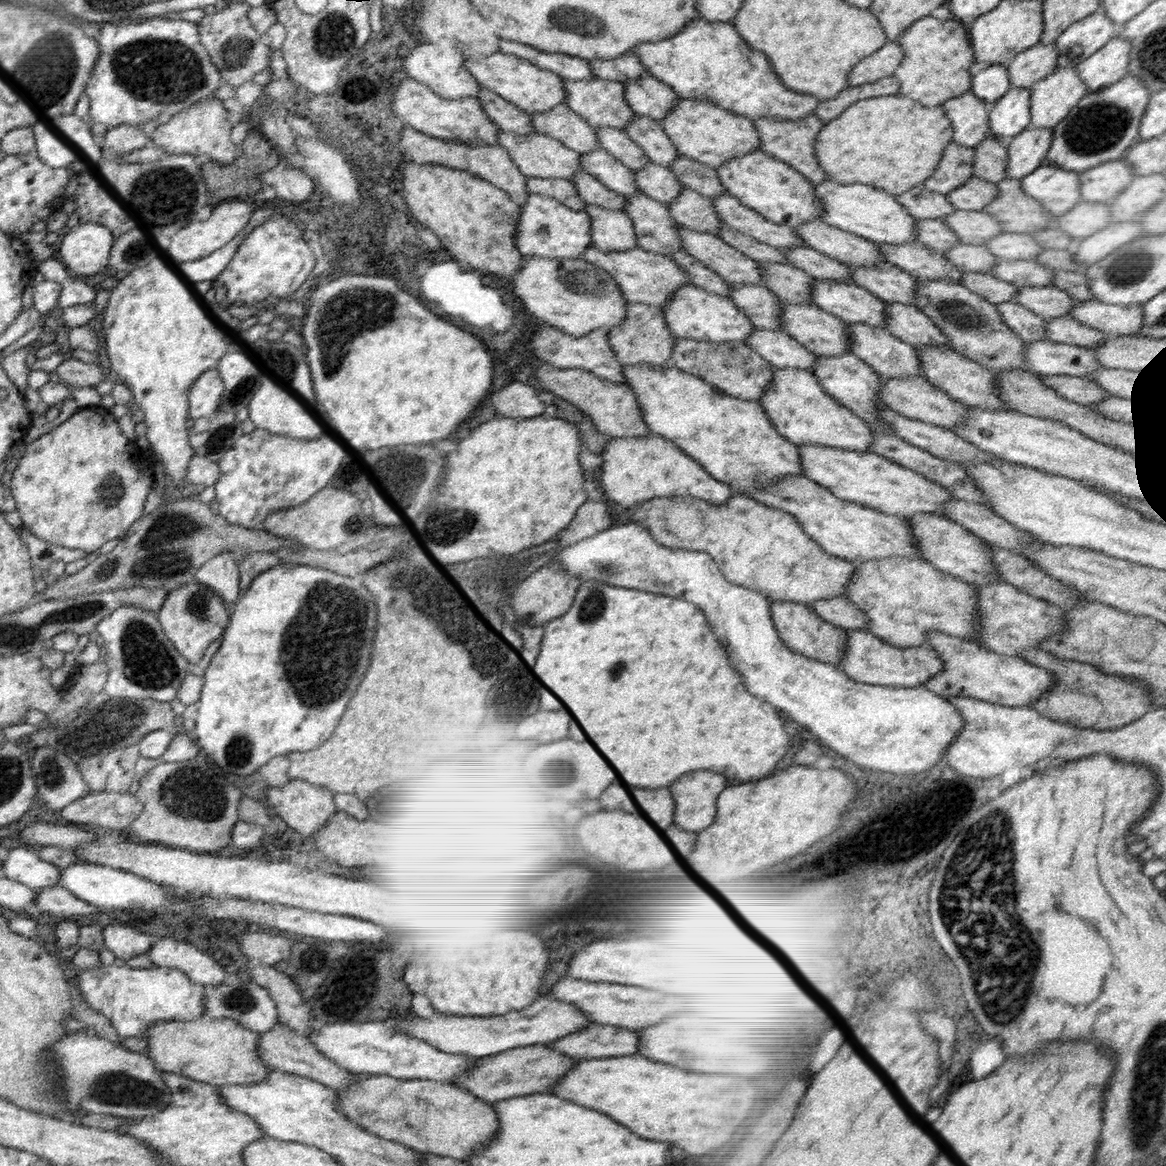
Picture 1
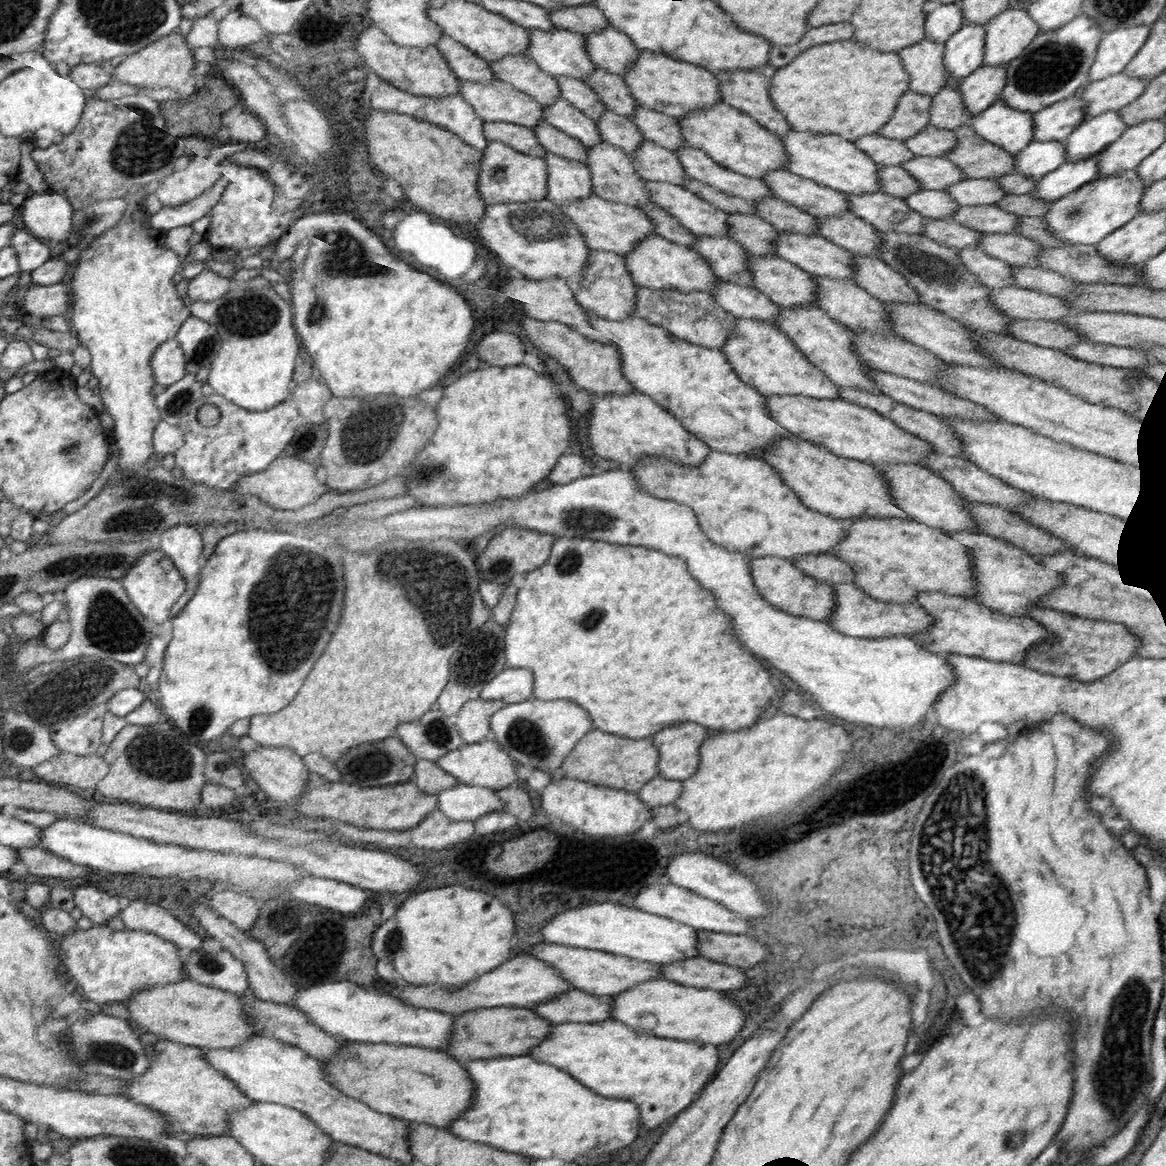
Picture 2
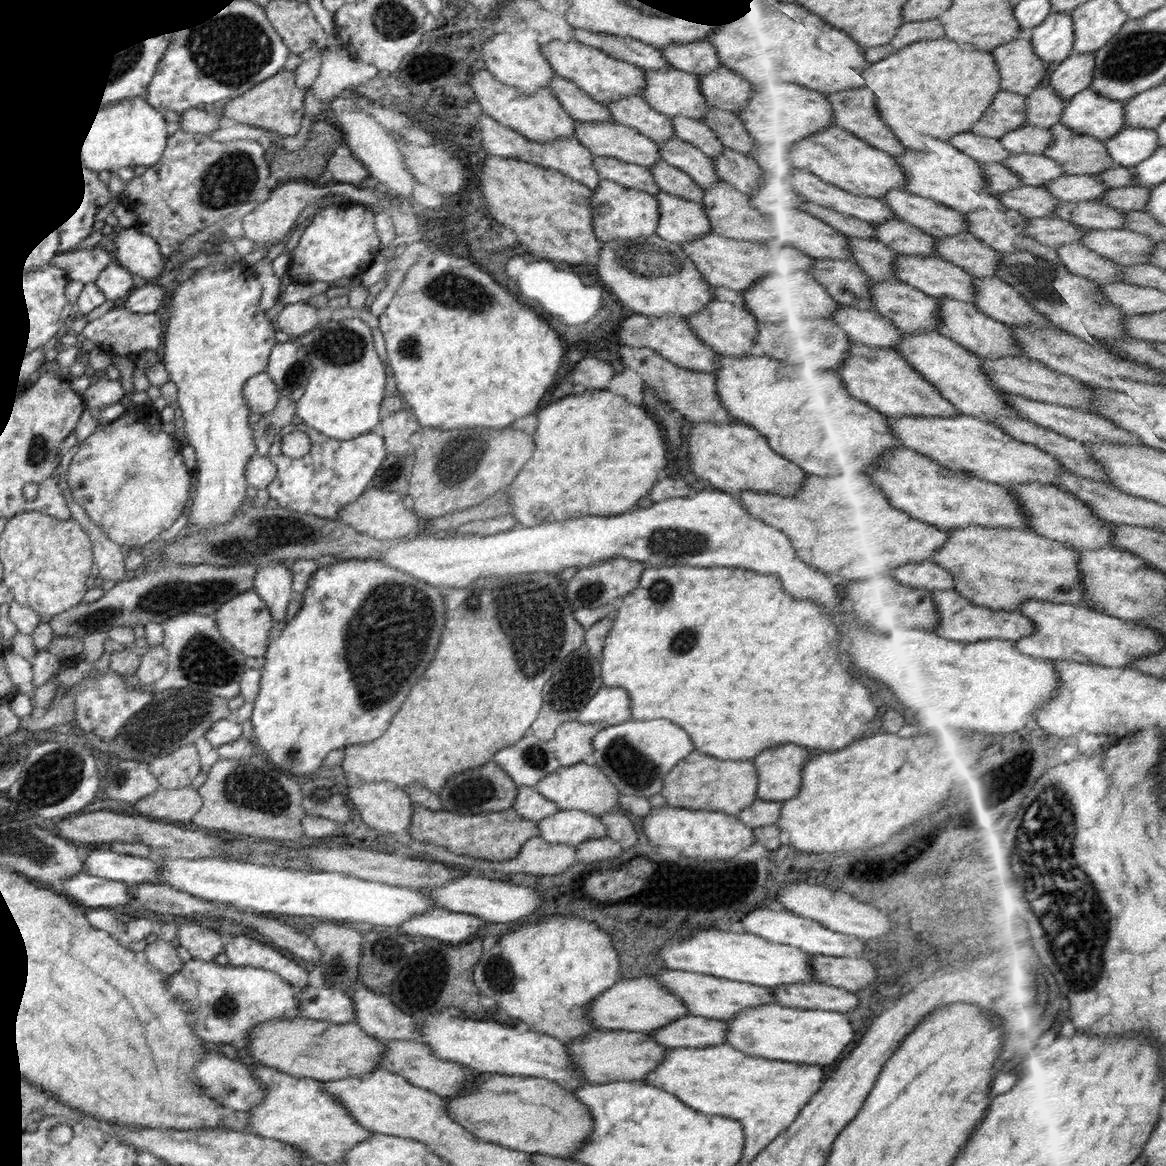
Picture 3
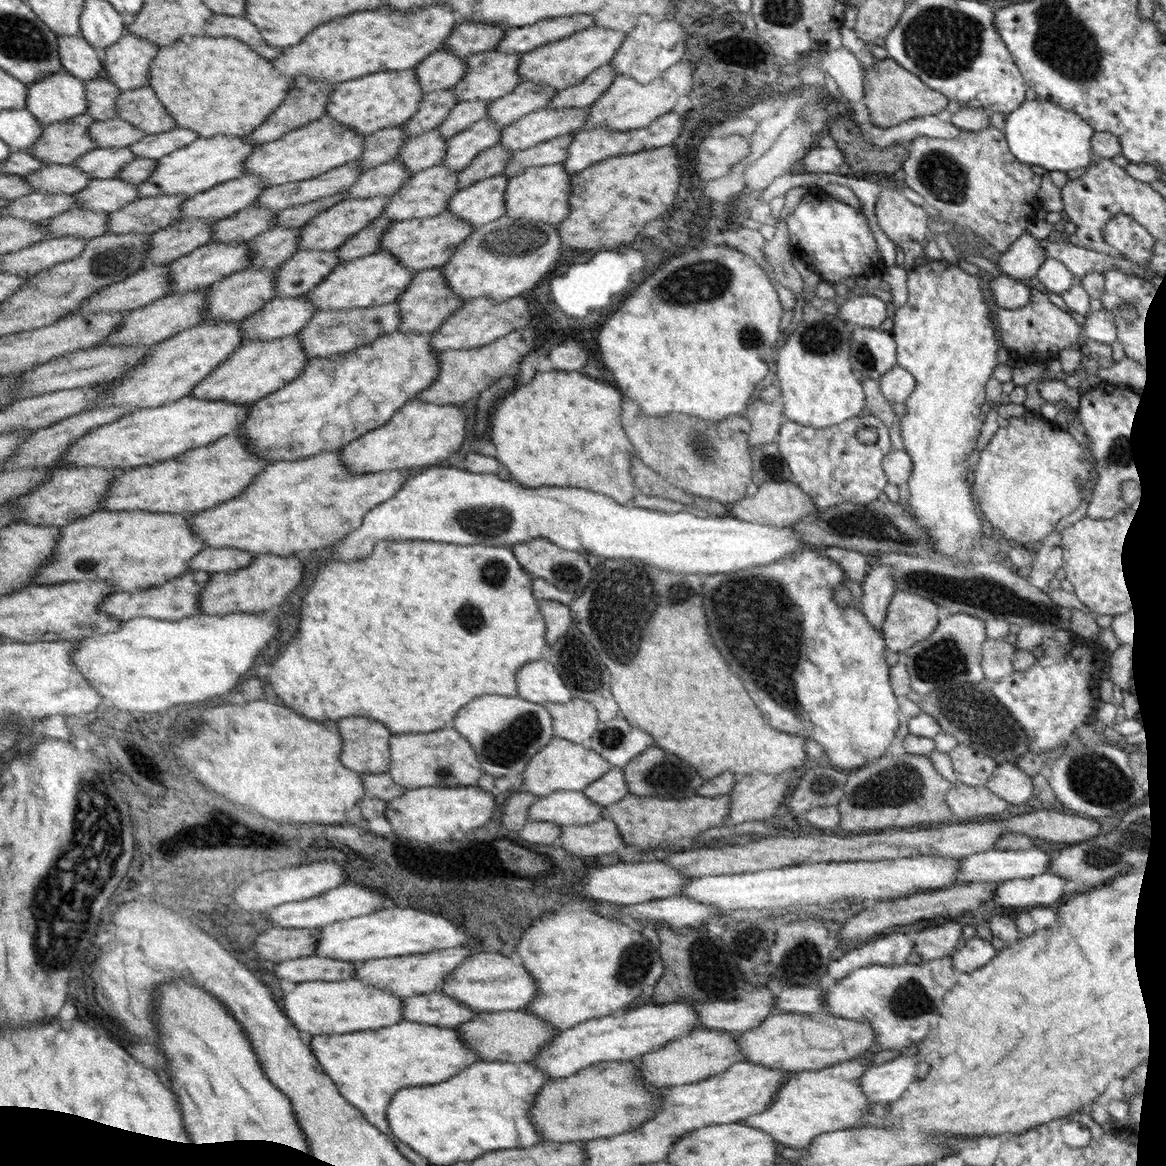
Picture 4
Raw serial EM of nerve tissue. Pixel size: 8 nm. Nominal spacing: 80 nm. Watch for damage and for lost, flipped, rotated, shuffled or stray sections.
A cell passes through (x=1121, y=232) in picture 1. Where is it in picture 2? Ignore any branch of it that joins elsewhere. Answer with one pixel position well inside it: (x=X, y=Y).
(x=1073, y=175)

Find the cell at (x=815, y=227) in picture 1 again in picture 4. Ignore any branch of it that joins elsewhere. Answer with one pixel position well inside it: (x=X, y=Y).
(x=234, y=195)

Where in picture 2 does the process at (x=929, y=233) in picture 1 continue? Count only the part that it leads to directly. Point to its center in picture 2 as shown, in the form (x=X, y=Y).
(x=894, y=181)

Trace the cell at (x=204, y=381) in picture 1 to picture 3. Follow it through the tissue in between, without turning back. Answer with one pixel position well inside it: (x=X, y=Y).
(x=261, y=394)

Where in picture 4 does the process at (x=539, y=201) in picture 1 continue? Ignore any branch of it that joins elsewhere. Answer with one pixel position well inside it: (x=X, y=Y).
(x=542, y=193)

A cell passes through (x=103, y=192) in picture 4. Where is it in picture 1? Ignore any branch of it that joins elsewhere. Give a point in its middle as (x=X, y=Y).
(x=968, y=258)

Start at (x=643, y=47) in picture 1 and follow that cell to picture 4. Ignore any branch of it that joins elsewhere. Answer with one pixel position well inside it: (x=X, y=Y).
(x=366, y=41)

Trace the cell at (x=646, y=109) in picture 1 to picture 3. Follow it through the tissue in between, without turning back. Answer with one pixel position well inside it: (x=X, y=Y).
(x=725, y=90)

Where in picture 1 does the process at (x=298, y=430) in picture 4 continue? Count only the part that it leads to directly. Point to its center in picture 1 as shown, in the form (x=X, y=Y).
(x=733, y=439)

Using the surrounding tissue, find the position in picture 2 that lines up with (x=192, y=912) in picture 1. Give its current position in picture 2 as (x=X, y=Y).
(x=157, y=871)

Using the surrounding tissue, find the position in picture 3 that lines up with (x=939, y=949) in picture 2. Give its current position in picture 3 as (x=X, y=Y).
(x=1032, y=951)

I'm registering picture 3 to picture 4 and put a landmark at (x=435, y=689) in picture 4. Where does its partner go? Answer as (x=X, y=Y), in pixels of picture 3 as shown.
(x=715, y=714)

